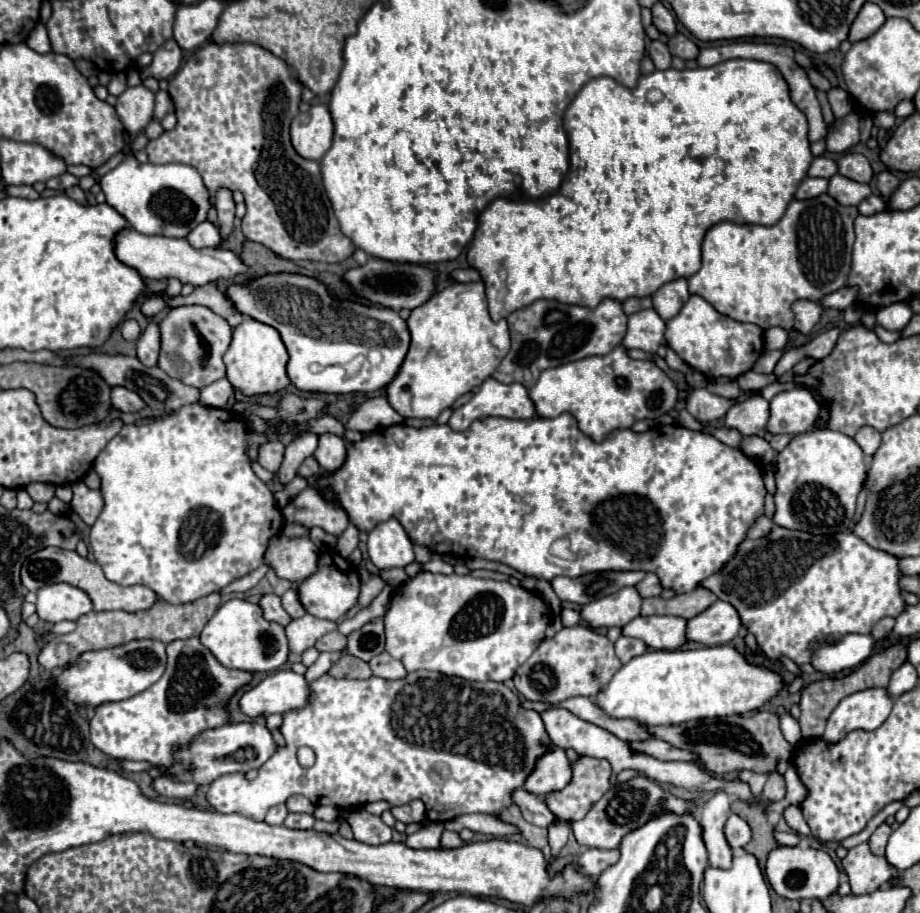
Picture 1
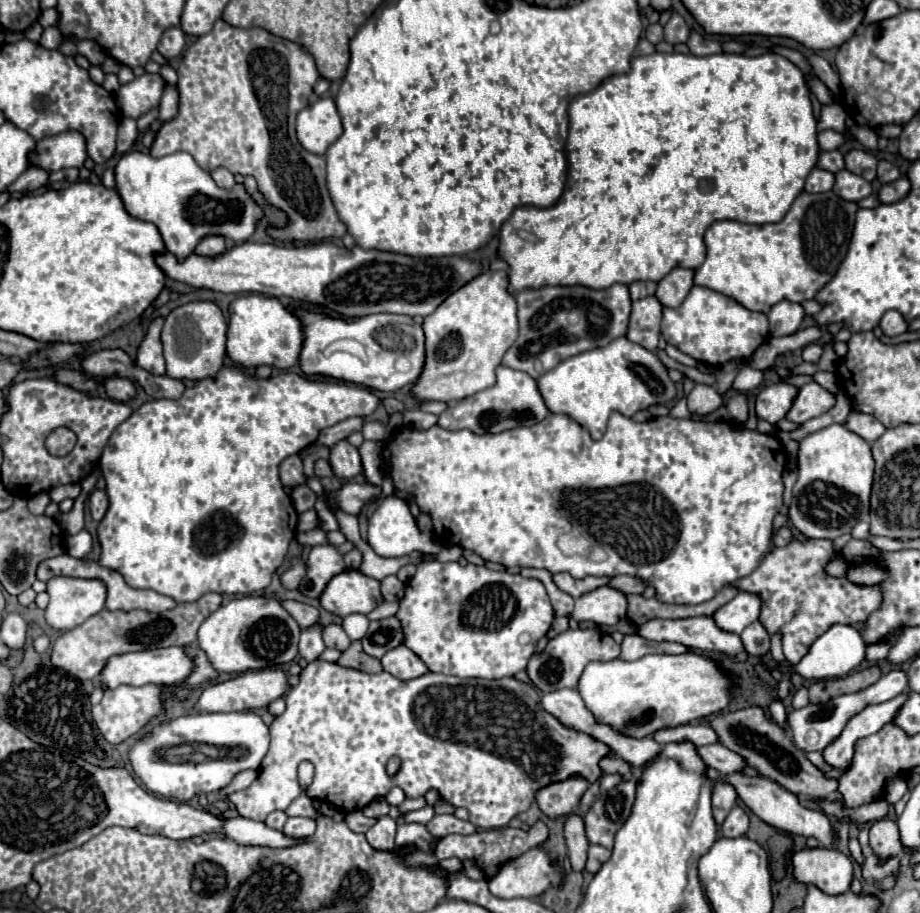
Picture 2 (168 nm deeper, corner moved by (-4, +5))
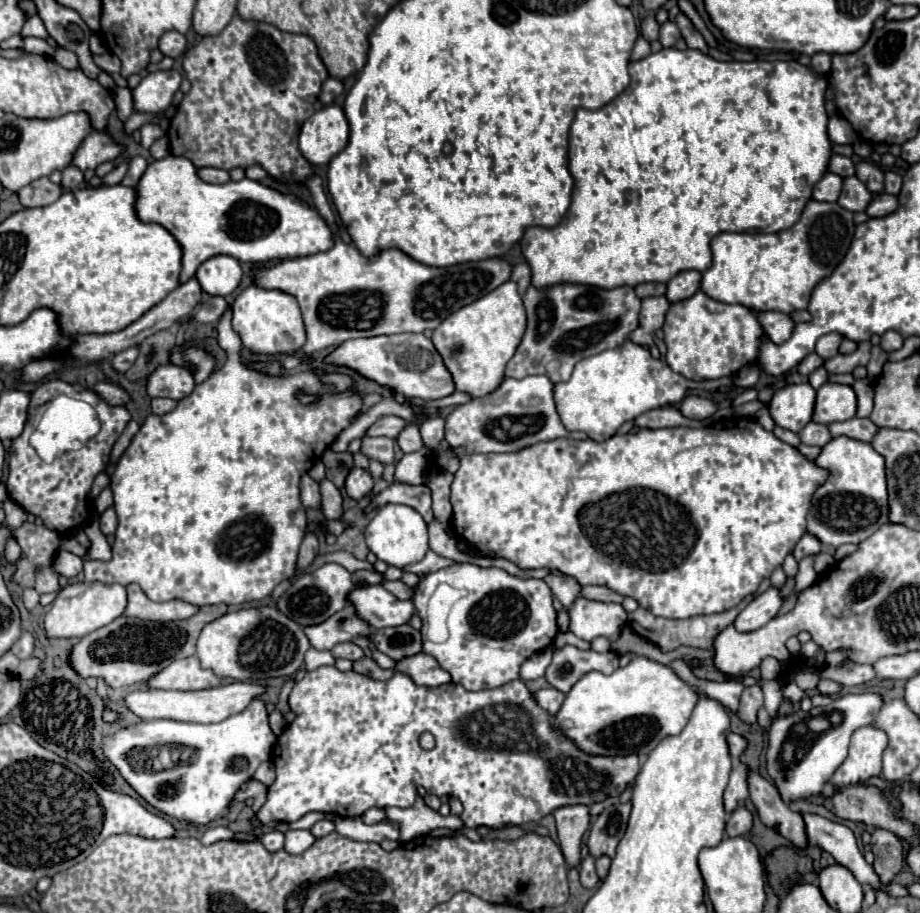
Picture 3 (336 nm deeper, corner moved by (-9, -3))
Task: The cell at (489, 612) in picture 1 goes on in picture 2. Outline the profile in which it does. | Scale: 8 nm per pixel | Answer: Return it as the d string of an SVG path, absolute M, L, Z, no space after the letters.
M419 563L415 577L405 587L401 607L397 613L405 629L405 647L409 647L433 673L455 675L463 679L503 679L513 677L527 667L529 657L535 653L535 643L549 631L553 621L553 607L547 591L539 579L527 579L519 573L491 571L473 563Z

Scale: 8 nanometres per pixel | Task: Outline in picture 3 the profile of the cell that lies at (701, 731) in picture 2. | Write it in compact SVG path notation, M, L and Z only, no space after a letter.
M728 733L728 737L726 737L726 741L728 741L728 749L730 749L730 757L732 757L732 761L734 763L738 763L738 757L740 757L740 753L746 749L746 739L744 737L740 737L740 735L736 735L736 733Z

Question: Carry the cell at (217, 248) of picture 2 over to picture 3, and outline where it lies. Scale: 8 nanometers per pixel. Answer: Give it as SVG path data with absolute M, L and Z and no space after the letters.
M218 255L218 257L206 259L198 267L196 279L206 293L224 297L238 287L240 279L242 279L242 269L234 257Z

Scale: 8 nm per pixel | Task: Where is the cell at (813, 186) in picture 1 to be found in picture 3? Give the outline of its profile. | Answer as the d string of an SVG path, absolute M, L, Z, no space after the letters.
M826 173L812 189L812 197L816 201L836 201L842 189L842 177L834 173Z

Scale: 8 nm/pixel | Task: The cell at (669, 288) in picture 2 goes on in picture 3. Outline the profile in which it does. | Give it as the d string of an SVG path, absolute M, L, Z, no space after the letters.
M682 271L682 273L678 273L676 277L672 277L668 281L666 299L670 303L676 303L676 301L692 297L700 287L700 279L702 279L700 271Z

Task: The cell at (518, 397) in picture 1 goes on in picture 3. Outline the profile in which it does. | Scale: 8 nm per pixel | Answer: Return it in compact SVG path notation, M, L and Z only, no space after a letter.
M546 375L524 379L506 377L494 393L456 405L448 413L444 425L446 443L450 443L450 447L464 447L468 453L510 453L540 441L566 437L568 431L556 413L552 387Z

